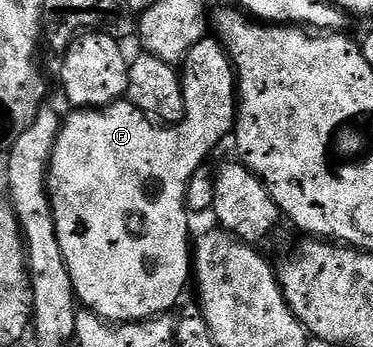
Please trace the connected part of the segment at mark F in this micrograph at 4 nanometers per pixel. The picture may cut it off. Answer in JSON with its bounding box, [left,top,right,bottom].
[49,36,239,324]

